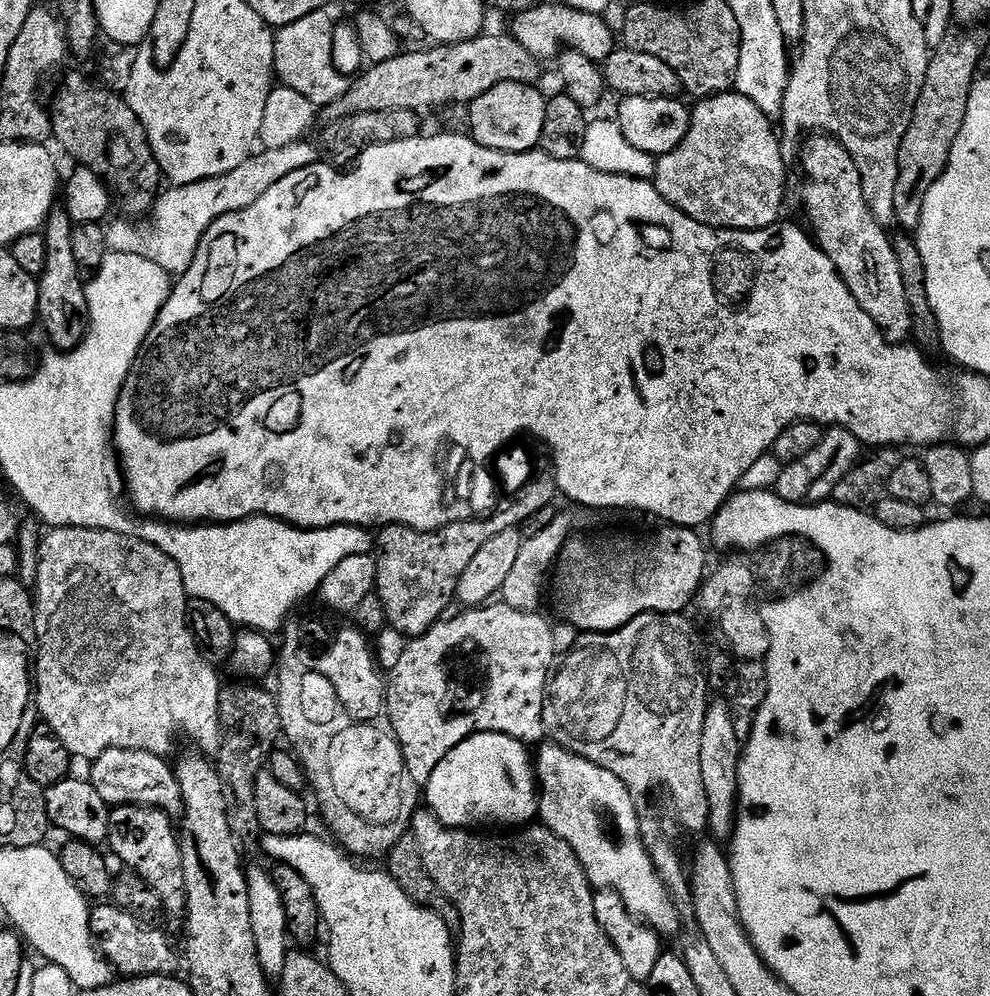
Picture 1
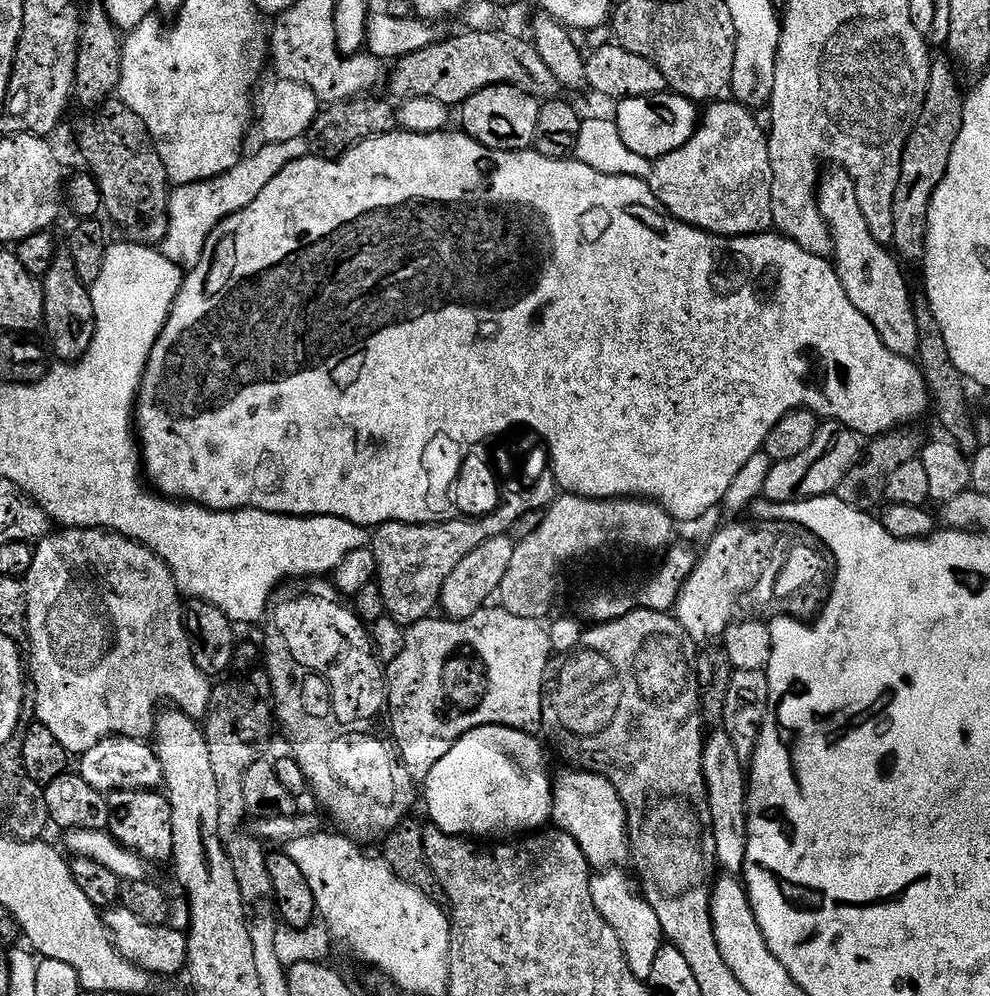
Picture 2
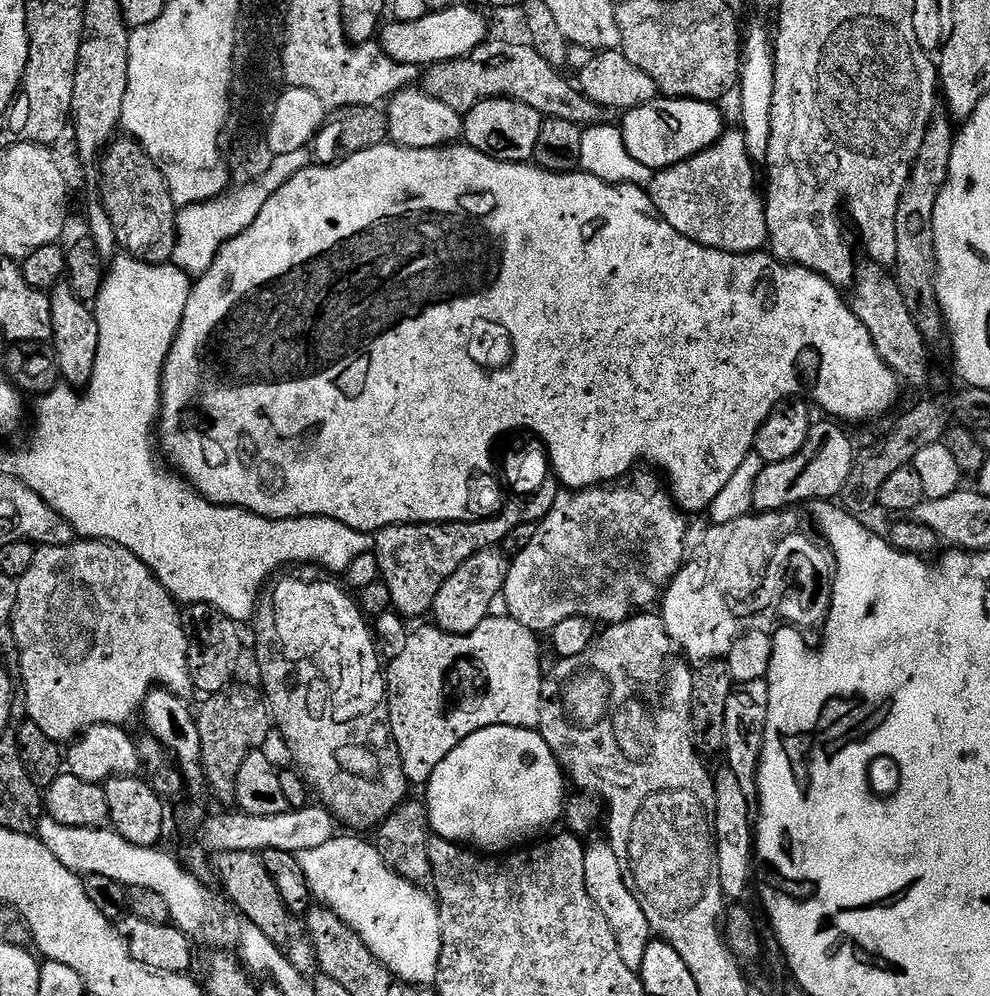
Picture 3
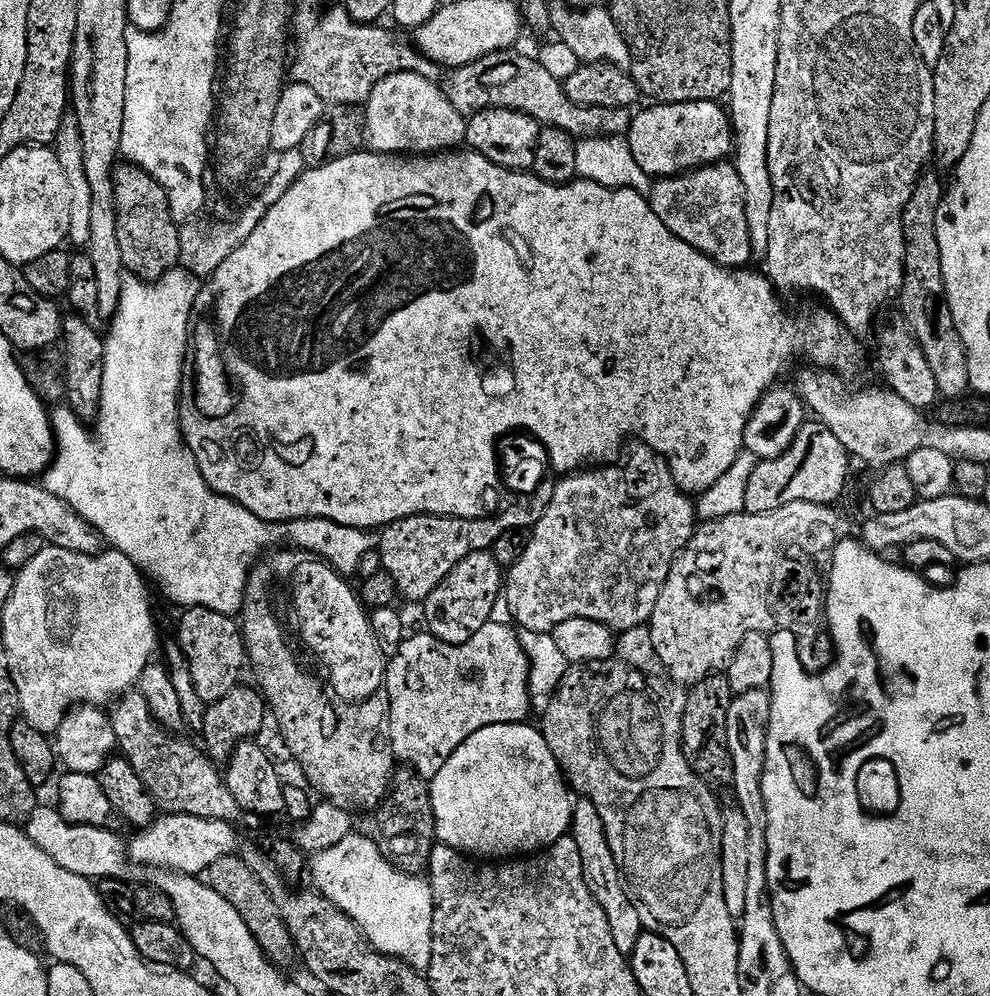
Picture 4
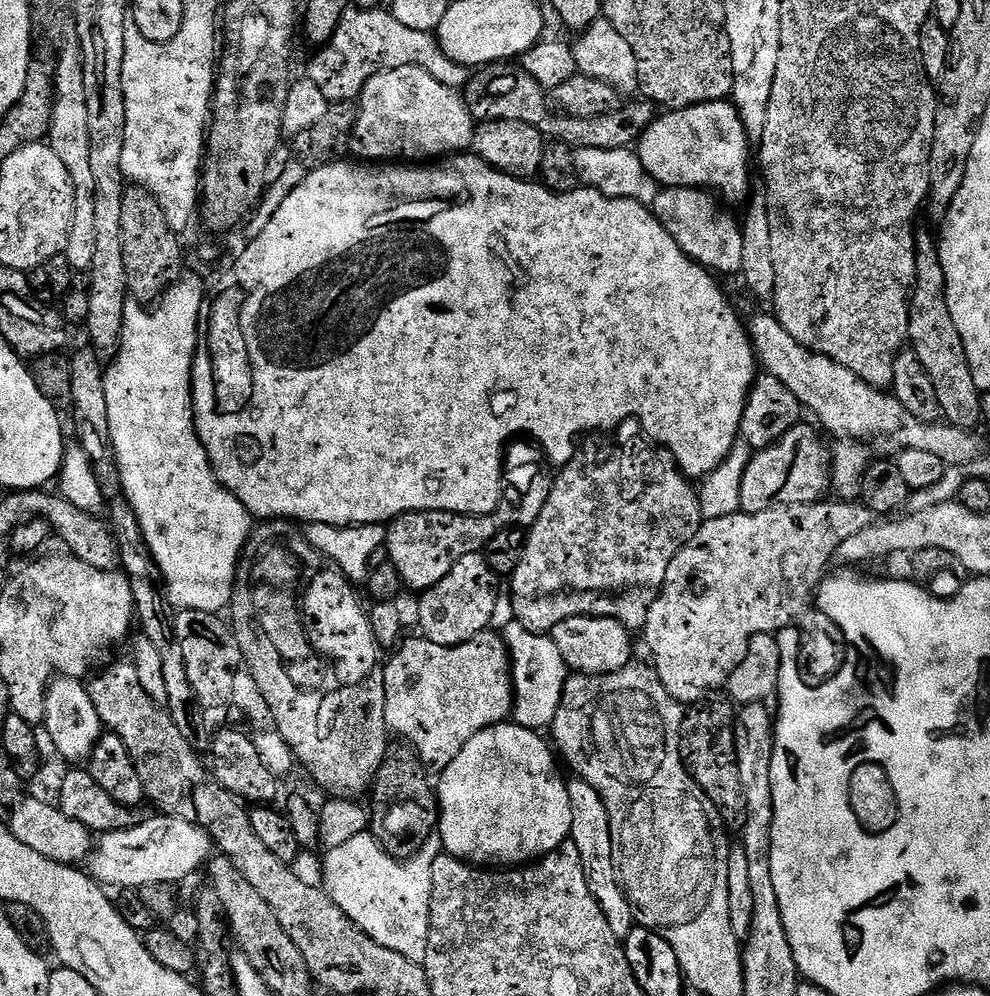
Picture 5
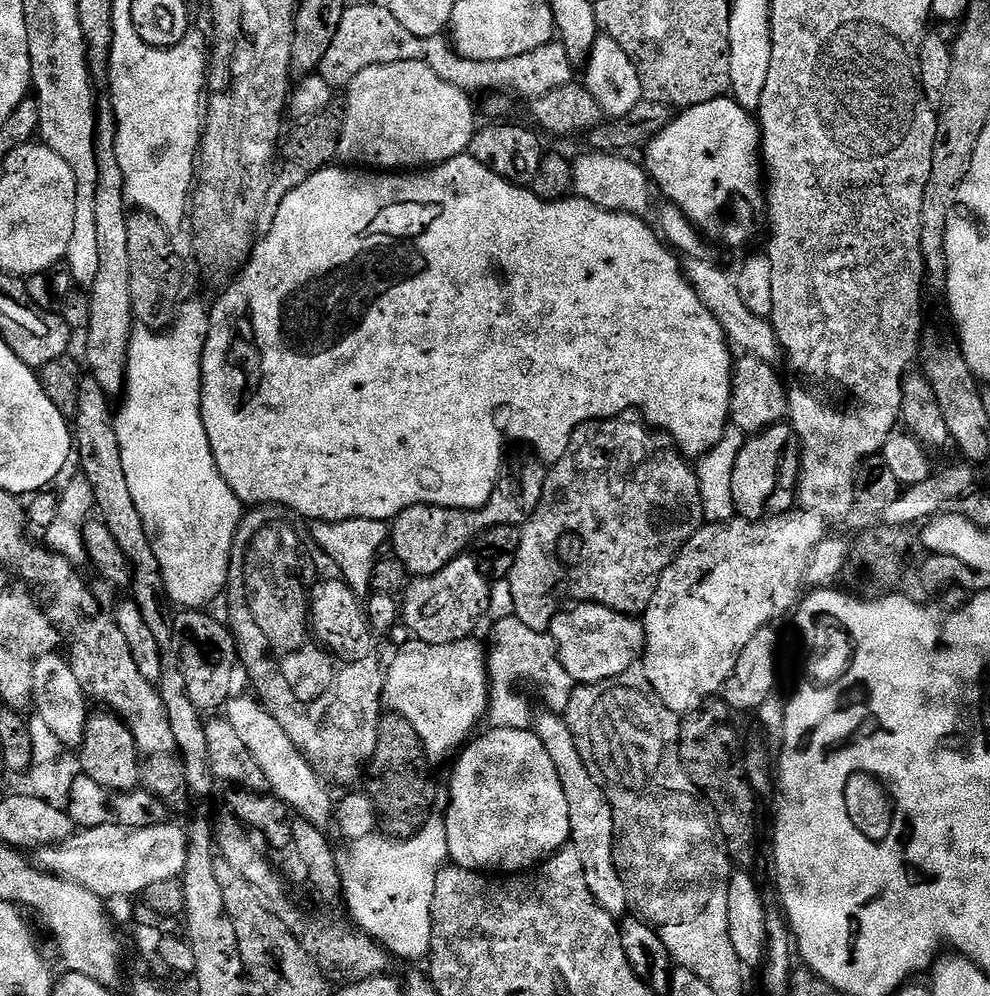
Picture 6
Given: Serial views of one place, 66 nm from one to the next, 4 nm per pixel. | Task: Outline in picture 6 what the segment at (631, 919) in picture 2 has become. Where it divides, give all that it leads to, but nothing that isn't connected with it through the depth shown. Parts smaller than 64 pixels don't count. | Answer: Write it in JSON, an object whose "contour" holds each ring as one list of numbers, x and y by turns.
{"contour":[[541,711,535,717,534,731,536,737,546,746,546,754,554,758,554,770,558,770,558,778,562,778,562,790,566,790,566,806,570,806,570,843,582,854,582,871,586,873,586,886,590,886,590,894,606,910,606,914,617,918,629,911,626,898,626,886,622,886,618,870,614,864,614,814,610,802,604,793,604,787,597,777,586,770,586,762,582,762,582,754,578,754,578,746,574,746,574,734,570,734,570,726,563,715]]}

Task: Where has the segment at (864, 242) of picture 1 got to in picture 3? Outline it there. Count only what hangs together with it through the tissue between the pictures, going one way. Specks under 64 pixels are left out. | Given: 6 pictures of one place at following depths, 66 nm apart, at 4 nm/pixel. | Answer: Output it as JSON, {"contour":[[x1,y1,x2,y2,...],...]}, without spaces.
{"contour":[[867,262,857,267,854,277,856,293,850,296,852,311,870,330,870,338,874,338,874,346,882,356,882,362,890,366,890,370,905,385,912,388,924,388,929,383,928,370,929,345,922,338,914,318,910,318,910,310,906,310,906,302,902,299,902,290,898,290,895,275,888,276,883,267,875,262]]}

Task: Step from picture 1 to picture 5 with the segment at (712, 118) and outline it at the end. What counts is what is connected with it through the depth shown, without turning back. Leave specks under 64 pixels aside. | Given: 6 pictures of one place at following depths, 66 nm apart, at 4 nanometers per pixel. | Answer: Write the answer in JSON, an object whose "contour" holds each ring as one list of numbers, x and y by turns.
{"contour":[[665,188,656,193,650,205,652,213,666,226,666,234,682,246,691,260,698,261,703,268,713,273,739,273,742,266,742,224,728,212,720,209,711,191,702,188]]}

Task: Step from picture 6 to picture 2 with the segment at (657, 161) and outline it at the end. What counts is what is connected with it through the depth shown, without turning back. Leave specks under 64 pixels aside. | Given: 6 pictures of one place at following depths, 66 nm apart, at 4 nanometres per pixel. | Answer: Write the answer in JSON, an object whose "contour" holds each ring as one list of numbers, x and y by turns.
{"contour":[[661,94,630,98,619,101,615,108,614,119,618,134,622,134,622,142,626,142,626,146,630,146,634,154,642,154,642,158,653,162,686,146,698,127,697,105,684,96]]}

